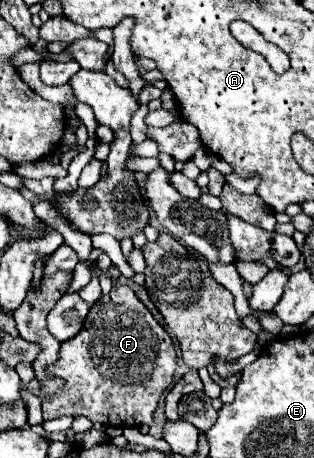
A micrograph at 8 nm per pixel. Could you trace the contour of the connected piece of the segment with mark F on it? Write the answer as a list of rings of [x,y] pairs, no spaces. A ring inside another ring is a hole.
[[[113,286],[109,296],[101,296],[91,306],[87,320],[77,336],[61,344],[57,362],[49,368],[55,376],[65,378],[65,390],[43,402],[43,420],[59,416],[85,416],[103,426],[151,426],[161,394],[171,388],[177,368],[175,344],[169,332],[153,318],[153,314],[137,300],[129,286]]]

